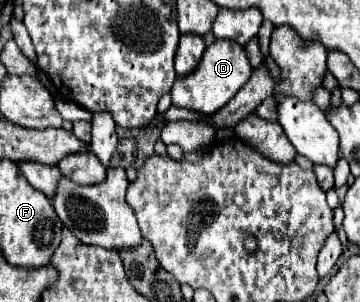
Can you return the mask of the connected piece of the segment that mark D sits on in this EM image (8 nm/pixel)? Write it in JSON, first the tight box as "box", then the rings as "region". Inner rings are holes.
{"box":[171,40,253,114],"region":[[[215,40],[211,46],[205,48],[201,62],[197,68],[187,76],[177,76],[173,88],[171,88],[171,100],[179,108],[187,110],[201,110],[205,114],[213,114],[221,110],[249,80],[253,72],[253,66],[249,64],[245,56],[245,48],[239,44],[233,44],[233,40]]]}

